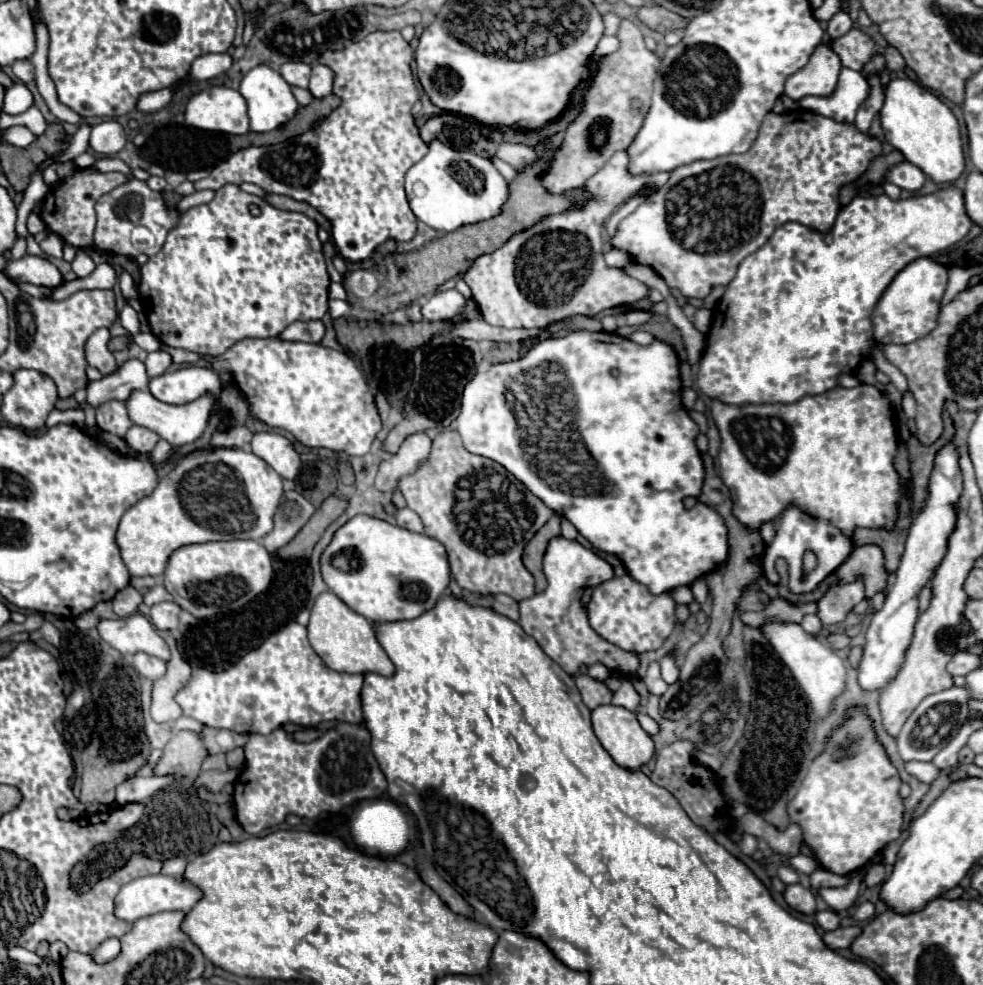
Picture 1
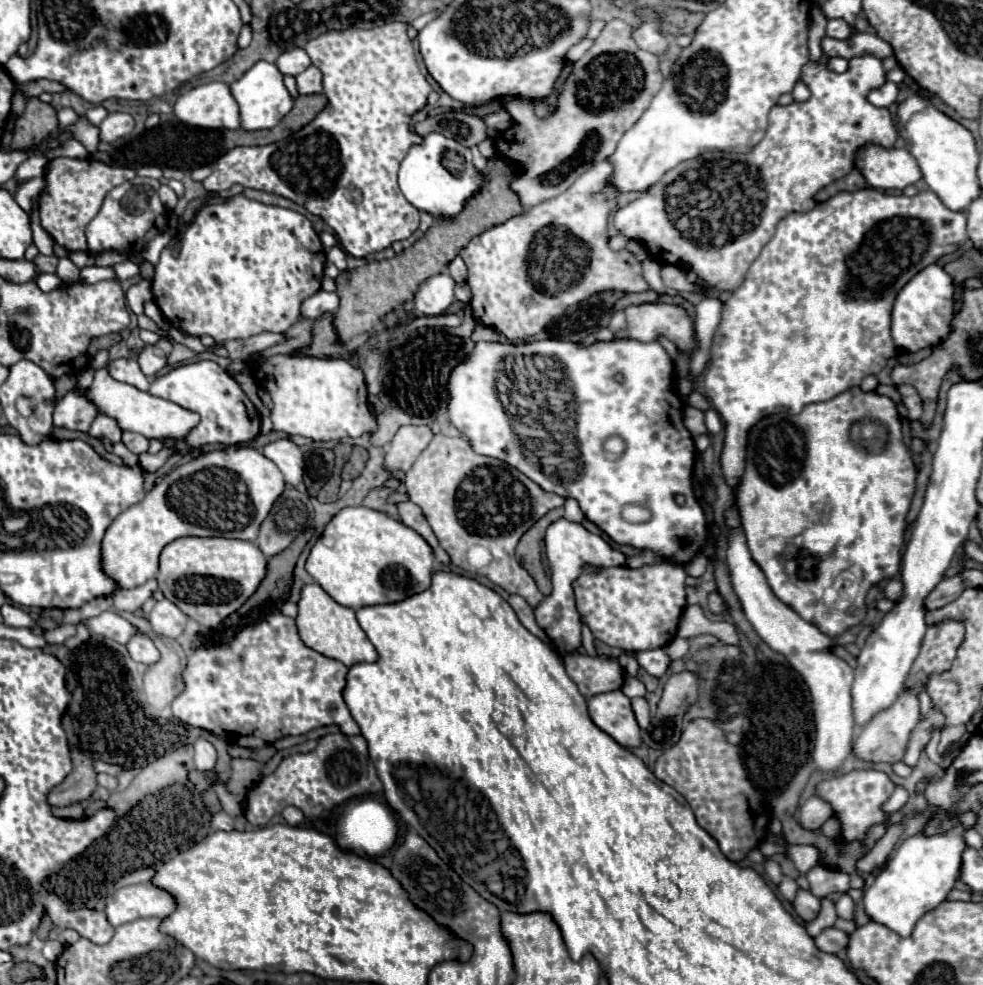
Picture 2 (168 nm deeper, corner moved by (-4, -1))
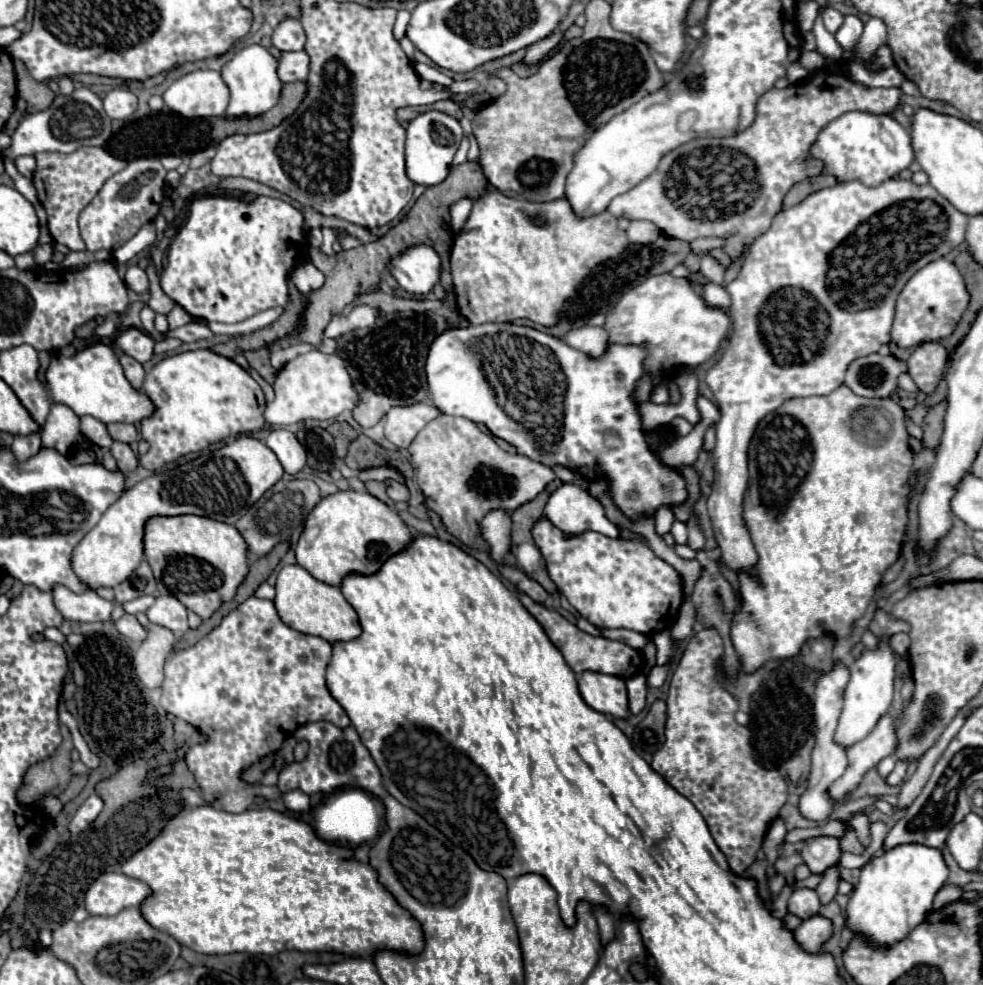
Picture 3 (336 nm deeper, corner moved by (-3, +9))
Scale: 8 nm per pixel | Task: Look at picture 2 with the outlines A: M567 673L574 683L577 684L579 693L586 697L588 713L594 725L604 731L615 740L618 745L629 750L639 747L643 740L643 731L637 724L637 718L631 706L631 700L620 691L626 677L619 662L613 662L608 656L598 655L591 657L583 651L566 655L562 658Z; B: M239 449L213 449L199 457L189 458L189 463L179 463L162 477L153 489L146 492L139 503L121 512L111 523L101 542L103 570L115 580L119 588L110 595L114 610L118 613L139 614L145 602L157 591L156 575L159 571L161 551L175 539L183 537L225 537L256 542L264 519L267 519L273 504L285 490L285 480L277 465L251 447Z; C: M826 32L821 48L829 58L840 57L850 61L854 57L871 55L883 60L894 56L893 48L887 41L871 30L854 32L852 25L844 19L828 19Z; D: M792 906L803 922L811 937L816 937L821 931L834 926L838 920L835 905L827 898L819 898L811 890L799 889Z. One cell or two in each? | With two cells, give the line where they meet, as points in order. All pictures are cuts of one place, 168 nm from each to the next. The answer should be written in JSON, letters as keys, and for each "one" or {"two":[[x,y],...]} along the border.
{"A":{"two":[[619,690],[600,692],[587,699]]},"B":{"two":[[155,578],[151,577],[141,584],[130,588],[119,588]]},"C":{"two":[[854,33],[846,38],[826,37]]},"D":{"two":[[822,898],[817,914],[810,921],[806,922]]}}

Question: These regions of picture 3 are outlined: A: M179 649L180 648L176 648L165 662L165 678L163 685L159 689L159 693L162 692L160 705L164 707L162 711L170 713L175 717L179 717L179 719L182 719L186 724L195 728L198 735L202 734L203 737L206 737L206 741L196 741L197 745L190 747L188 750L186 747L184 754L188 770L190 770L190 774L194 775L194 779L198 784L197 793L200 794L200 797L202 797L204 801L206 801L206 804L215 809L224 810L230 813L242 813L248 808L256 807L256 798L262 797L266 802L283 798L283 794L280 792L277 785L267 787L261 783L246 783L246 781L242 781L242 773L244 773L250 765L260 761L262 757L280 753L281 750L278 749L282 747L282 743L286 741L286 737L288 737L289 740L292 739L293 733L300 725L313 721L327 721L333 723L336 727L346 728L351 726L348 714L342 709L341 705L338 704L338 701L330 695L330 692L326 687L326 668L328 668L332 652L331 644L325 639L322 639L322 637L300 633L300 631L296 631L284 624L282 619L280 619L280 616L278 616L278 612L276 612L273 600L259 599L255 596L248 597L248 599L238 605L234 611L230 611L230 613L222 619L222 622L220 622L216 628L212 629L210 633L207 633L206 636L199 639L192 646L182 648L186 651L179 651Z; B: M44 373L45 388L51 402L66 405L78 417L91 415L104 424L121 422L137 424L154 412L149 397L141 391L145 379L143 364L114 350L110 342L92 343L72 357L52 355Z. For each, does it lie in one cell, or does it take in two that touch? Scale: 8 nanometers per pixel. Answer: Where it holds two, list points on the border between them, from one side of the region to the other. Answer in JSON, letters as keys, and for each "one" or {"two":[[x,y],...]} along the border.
{"A":"one","B":{"two":[[120,353],[118,359],[125,378],[133,388],[140,391]]}}

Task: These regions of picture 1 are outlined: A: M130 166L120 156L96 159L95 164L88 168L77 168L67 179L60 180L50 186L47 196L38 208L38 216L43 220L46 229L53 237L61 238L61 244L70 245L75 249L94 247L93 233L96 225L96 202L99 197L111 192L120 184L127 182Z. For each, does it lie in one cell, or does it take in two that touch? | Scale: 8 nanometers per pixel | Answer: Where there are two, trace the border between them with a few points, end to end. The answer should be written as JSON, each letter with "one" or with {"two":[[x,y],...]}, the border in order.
{"A":{"two":[[90,167],[105,172],[118,171],[128,176]]}}

